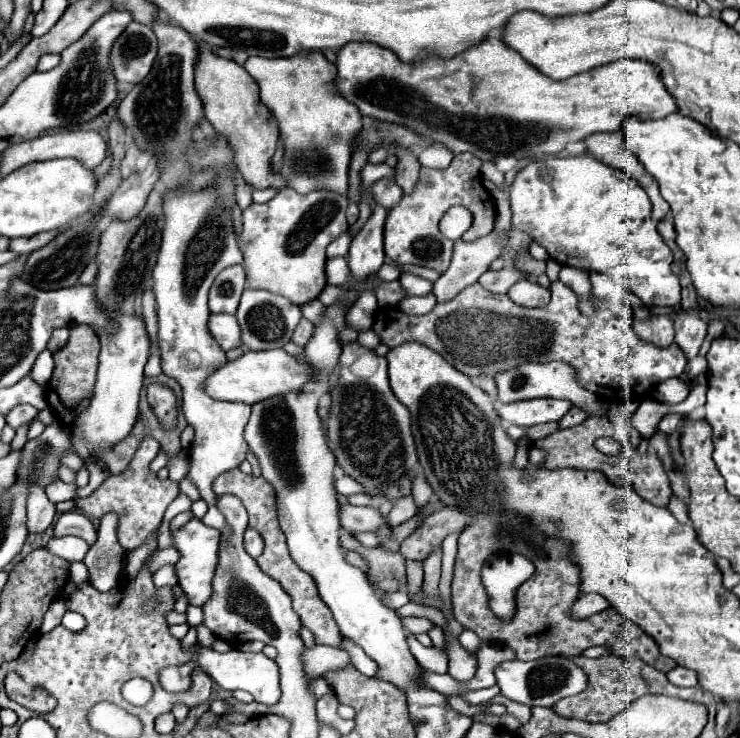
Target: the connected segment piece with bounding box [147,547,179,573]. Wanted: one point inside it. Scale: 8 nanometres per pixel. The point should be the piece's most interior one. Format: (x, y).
(161, 557)

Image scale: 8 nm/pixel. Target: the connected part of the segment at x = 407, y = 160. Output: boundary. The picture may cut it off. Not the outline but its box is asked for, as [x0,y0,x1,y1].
[395,149,419,195]

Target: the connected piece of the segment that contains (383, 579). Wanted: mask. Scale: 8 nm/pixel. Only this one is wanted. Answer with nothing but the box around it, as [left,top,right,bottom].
[341,533,407,593]

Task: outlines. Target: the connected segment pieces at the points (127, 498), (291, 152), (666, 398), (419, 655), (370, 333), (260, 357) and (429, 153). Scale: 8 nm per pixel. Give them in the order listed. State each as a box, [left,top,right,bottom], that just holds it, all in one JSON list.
[[77,437,179,553],[243,49,361,195],[655,379,689,405],[407,631,448,674],[357,329,381,349],[203,349,309,403],[419,145,453,167]]

